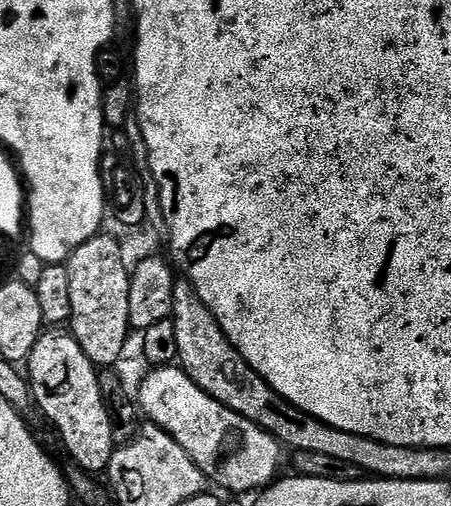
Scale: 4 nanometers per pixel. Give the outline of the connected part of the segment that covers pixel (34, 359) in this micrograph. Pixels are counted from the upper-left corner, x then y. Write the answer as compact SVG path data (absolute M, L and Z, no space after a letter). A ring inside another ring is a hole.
M46 332L43 333L41 338L39 338L36 348L32 348L32 352L30 353L30 357L28 359L28 367L29 366L30 370L28 369L28 381L30 383L30 389L34 391L34 400L37 409L42 409L43 416L46 417L47 420L50 421L56 429L58 429L58 434L60 437L62 437L62 442L64 445L66 445L67 452L70 453L67 454L69 461L80 464L80 468L84 468L92 475L101 475L101 470L103 473L103 471L109 467L116 447L113 442L112 424L109 422L109 416L105 408L105 402L101 398L101 388L100 384L98 383L99 371L96 369L94 363L88 360L88 356L84 356L84 348L80 348L80 344L77 340L74 339L73 334L69 332Z

